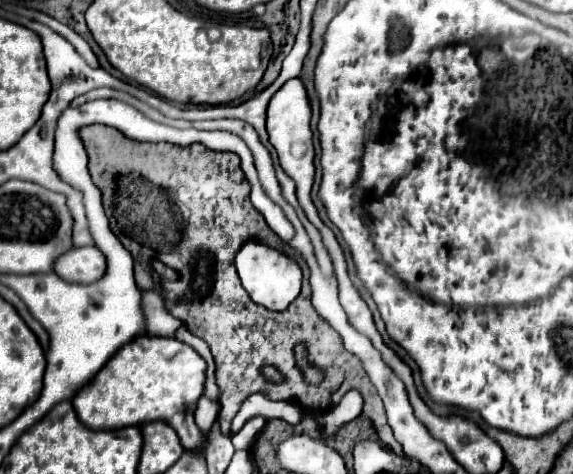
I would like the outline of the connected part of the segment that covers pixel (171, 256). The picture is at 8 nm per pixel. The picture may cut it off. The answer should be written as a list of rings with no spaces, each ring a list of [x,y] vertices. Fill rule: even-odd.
[[[103,124],[83,128],[81,138],[89,154],[91,178],[103,192],[103,204],[111,228],[135,258],[137,286],[141,290],[157,290],[165,294],[169,314],[181,318],[185,328],[203,338],[213,352],[223,406],[219,412],[219,424],[225,436],[231,436],[231,420],[251,394],[265,392],[271,400],[287,400],[309,412],[321,412],[337,406],[343,394],[355,388],[361,390],[363,396],[361,414],[373,422],[379,438],[385,440],[397,456],[403,456],[403,448],[393,438],[391,426],[387,424],[383,402],[367,378],[361,360],[343,348],[339,334],[313,310],[311,288],[307,282],[309,268],[299,264],[303,270],[303,288],[283,312],[271,312],[255,304],[241,286],[233,260],[245,242],[257,240],[285,254],[289,250],[253,208],[249,200],[249,182],[239,168],[237,154],[215,152],[203,144],[177,146],[163,142],[137,142]],[[159,258],[165,266],[177,270],[179,278],[175,282],[157,280],[153,260]],[[297,344],[307,344],[309,364],[323,372],[325,380],[319,386],[303,382],[303,374],[297,370],[293,358],[293,348]],[[263,364],[275,366],[285,376],[285,382],[281,386],[267,382],[259,374]]]

